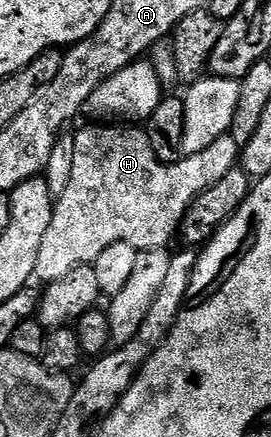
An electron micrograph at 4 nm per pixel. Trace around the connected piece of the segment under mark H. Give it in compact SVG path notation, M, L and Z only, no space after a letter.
M86 124L86 127L83 128L82 131L77 131L74 134L74 143L76 144L76 157L72 160L72 180L68 180L68 188L64 188L64 192L60 195L57 195L56 201L54 203L54 215L52 216L52 224L48 224L48 232L44 235L44 241L40 244L40 252L36 256L36 268L34 269L34 278L37 281L42 281L42 284L49 284L51 282L55 282L56 280L60 280L60 276L68 276L68 272L76 266L88 266L91 265L95 260L96 256L100 256L100 252L104 252L104 248L112 248L112 244L120 244L123 242L124 244L130 244L132 248L136 248L137 250L164 250L167 249L171 244L170 241L175 241L176 235L178 234L178 225L182 223L182 217L185 216L186 210L189 206L191 206L194 201L197 200L198 197L202 193L205 192L208 188L212 188L216 185L218 181L221 180L223 176L228 172L232 172L239 165L240 162L240 147L238 144L237 137L227 136L225 138L221 138L220 140L216 140L216 144L210 145L209 148L204 148L204 152L196 152L195 154L187 154L181 160L176 162L162 162L156 156L156 152L152 148L152 144L150 143L149 133L141 125L138 124Z

